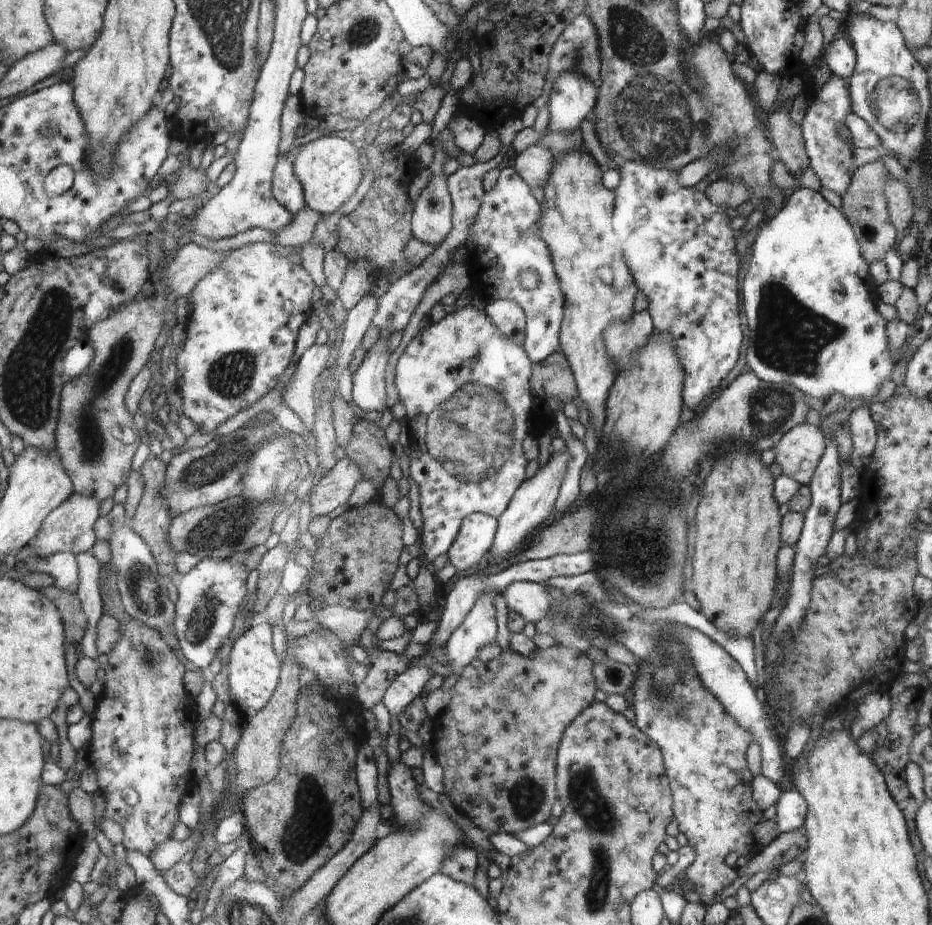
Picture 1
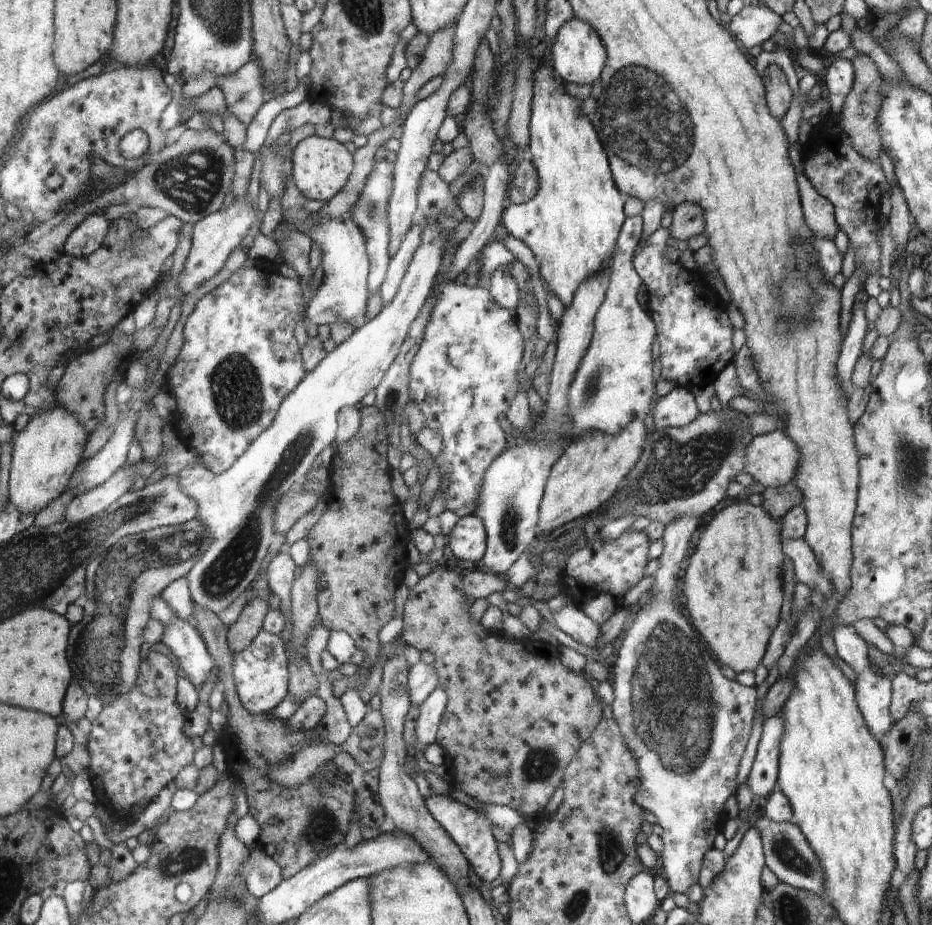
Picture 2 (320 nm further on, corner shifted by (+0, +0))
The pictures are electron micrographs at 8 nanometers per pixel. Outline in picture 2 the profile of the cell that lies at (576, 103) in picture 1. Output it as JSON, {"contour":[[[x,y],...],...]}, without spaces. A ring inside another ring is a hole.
{"contour":[[[576,16],[565,26],[562,26],[556,40],[549,48],[548,54],[549,61],[560,80],[574,82],[574,84],[592,84],[600,76],[604,64],[608,64],[607,50],[604,50],[600,37],[601,35],[597,33],[593,26]]]}

